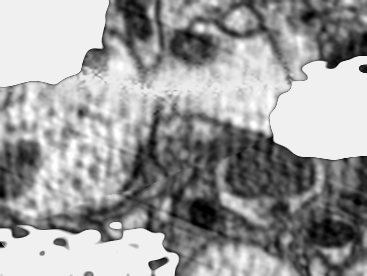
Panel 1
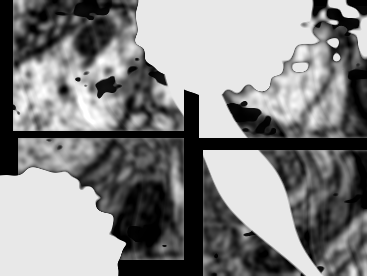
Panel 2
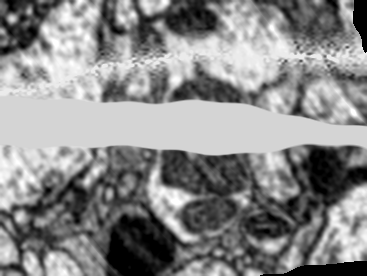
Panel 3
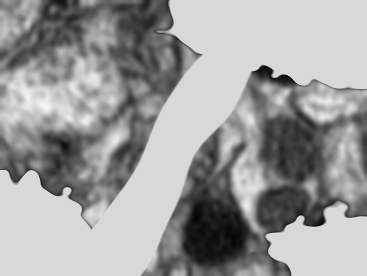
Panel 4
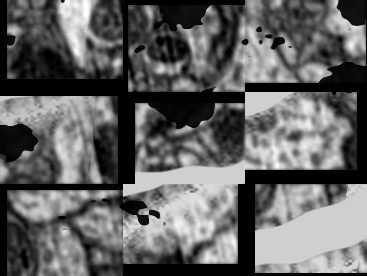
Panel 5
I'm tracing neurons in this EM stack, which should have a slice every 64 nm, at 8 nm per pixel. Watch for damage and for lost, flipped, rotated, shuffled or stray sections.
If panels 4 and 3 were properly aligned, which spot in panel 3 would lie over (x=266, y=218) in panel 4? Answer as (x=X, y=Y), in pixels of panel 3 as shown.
(x=193, y=227)

